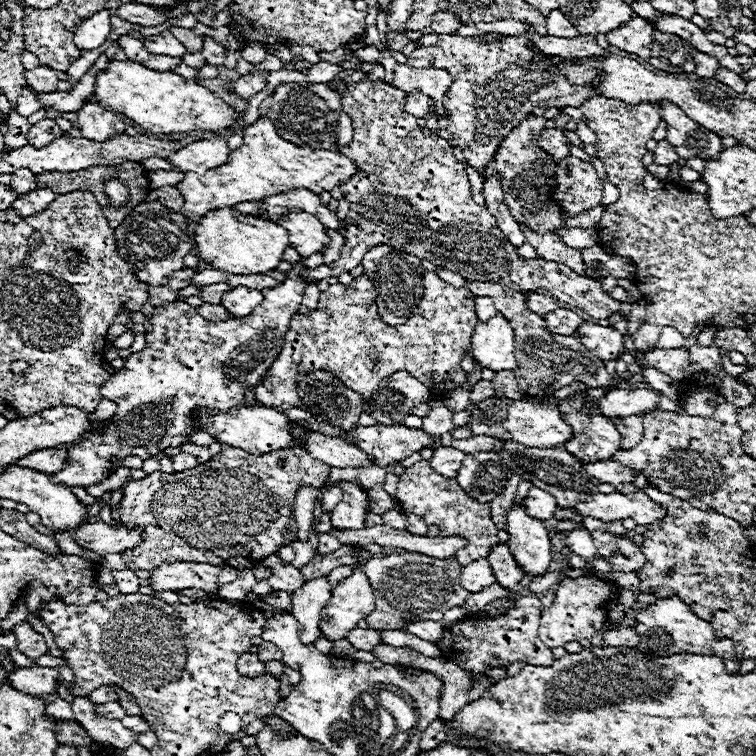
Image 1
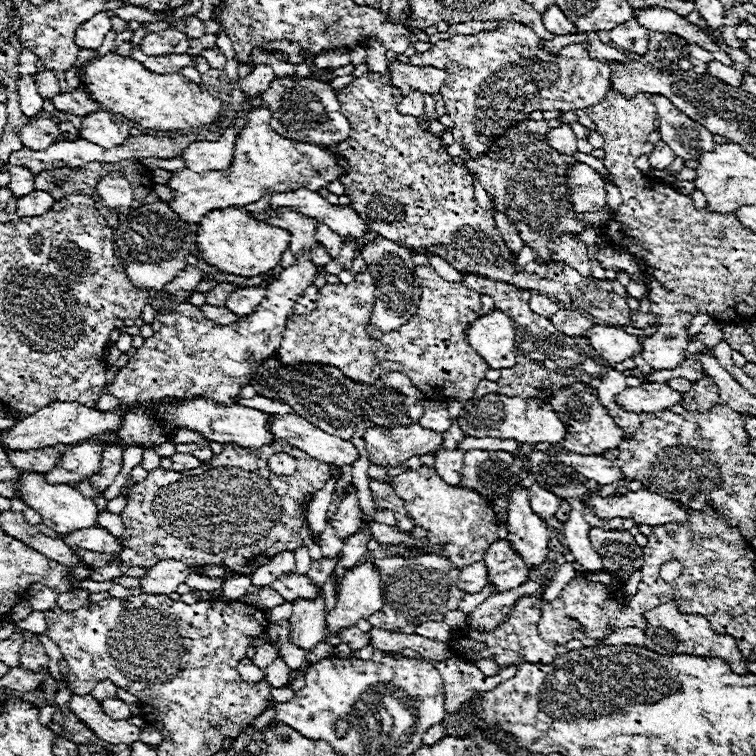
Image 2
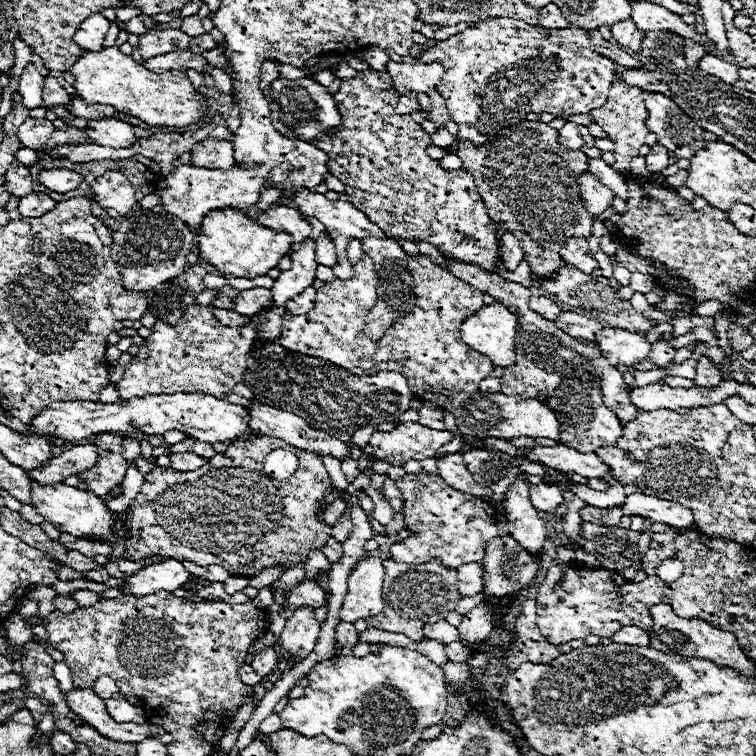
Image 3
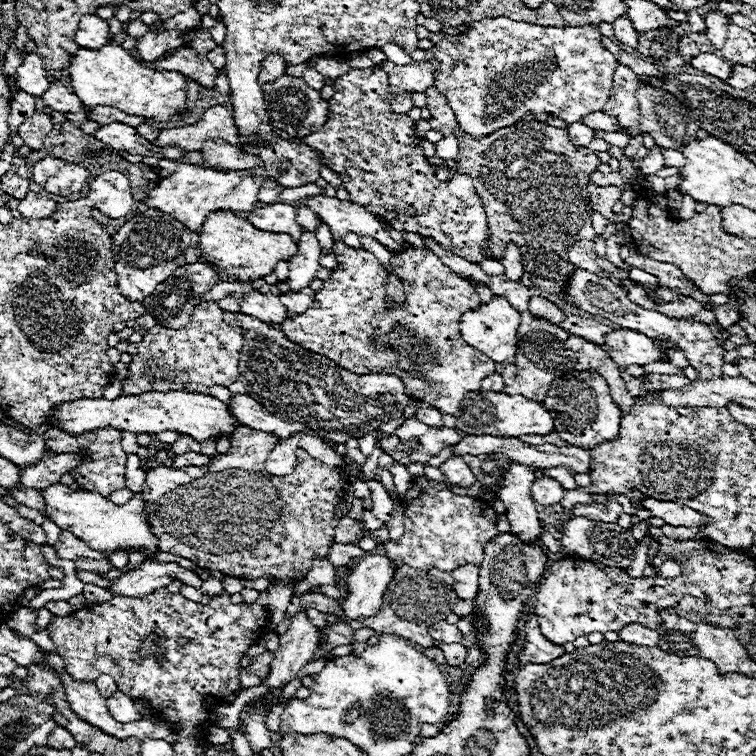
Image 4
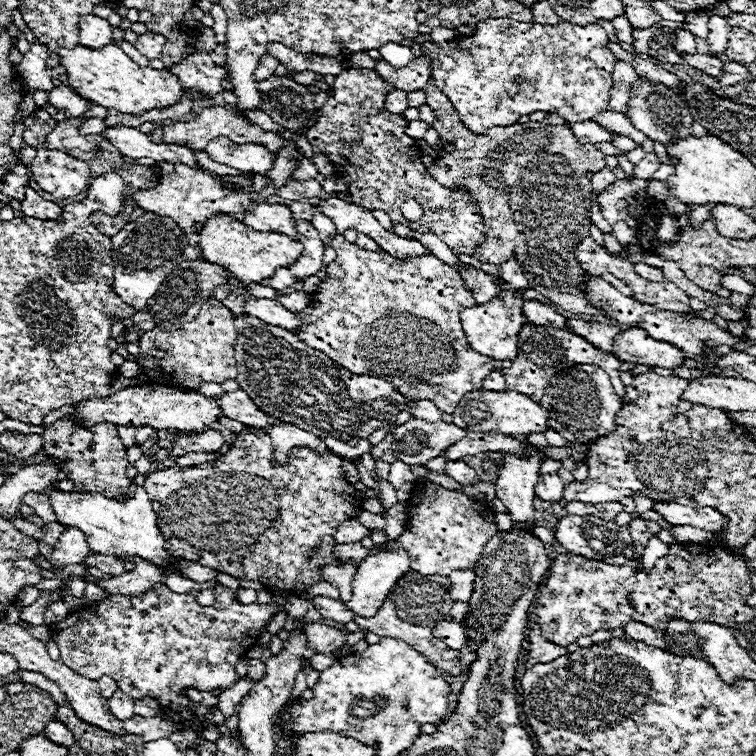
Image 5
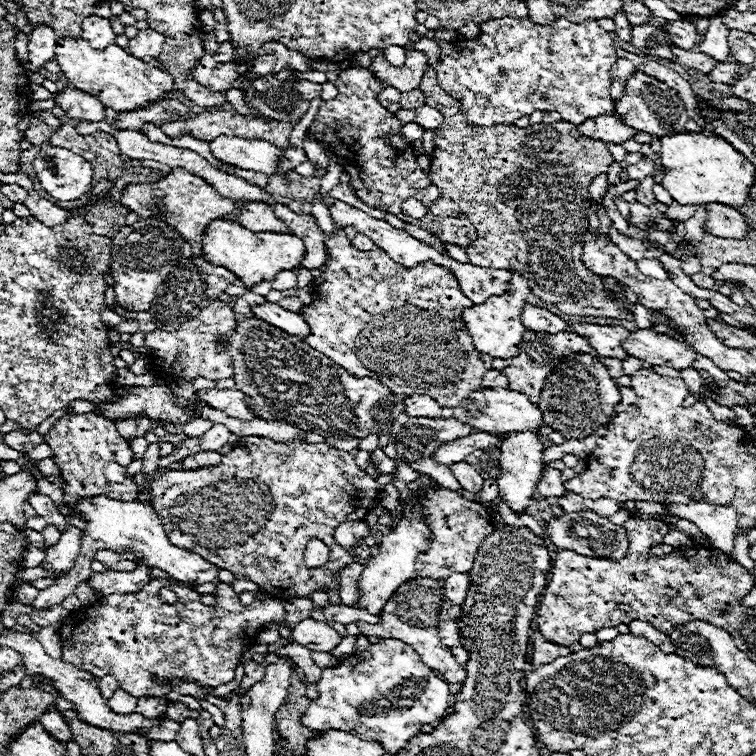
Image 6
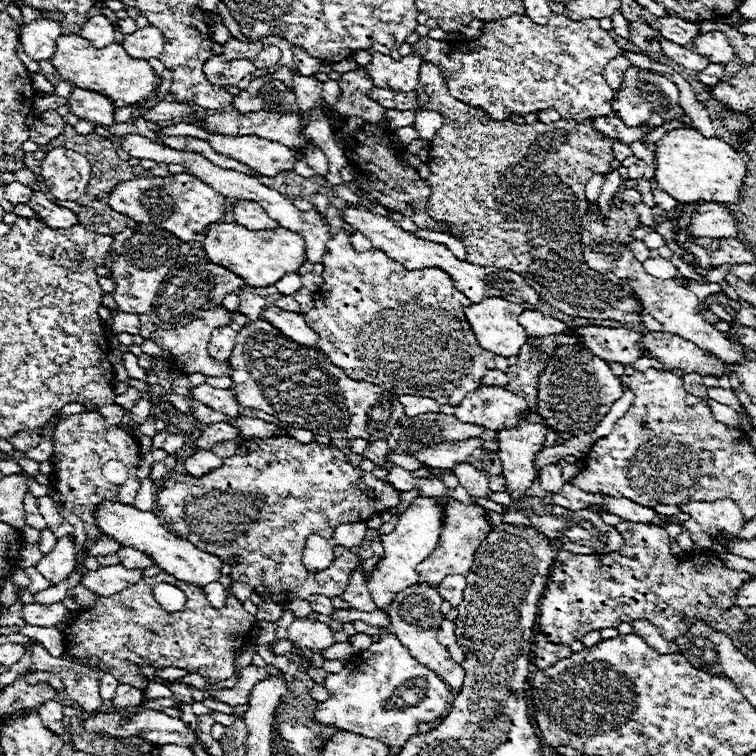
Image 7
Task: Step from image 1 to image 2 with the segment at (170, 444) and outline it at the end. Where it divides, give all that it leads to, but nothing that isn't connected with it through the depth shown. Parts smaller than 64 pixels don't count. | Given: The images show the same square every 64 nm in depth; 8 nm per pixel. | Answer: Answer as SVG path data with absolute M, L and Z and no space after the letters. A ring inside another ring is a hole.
M298 252L296 254L296 264L294 266L290 266L290 268L286 268L266 290L268 290L268 298L256 308L256 312L252 312L250 316L244 316L244 318L240 318L240 322L234 322L234 324L230 324L230 326L220 326L220 324L216 324L216 322L212 322L212 320L208 320L208 318L204 318L202 316L202 310L198 308L198 306L192 306L192 304L188 304L188 302L182 302L180 306L176 306L176 310L174 312L168 312L168 314L162 314L162 312L158 312L156 314L156 318L154 318L154 322L152 322L152 330L154 330L154 334L150 336L150 338L146 338L146 342L144 342L144 346L142 348L138 348L138 352L128 360L128 364L124 366L124 368L120 368L118 370L118 374L116 374L116 378L114 378L114 382L112 384L108 384L108 386L104 386L106 390L104 390L104 394L112 394L112 396L116 396L118 400L120 400L120 406L124 406L124 408L128 408L128 412L124 412L124 418L122 418L122 422L120 422L120 428L118 430L114 430L112 432L112 438L110 440L100 440L100 438L88 438L88 440L84 440L84 442L78 442L78 444L72 444L70 446L70 450L66 450L64 454L62 454L62 458L60 458L60 464L52 470L52 472L46 472L44 474L44 478L50 482L50 484L78 484L78 482L86 482L92 474L98 474L98 470L100 470L100 462L102 462L102 452L104 452L104 448L108 446L108 444L120 444L122 448L128 448L128 446L140 446L142 450L148 450L148 448L156 448L156 446L160 446L160 444L164 444L164 442L170 442L172 438L172 432L176 432L176 430L170 430L170 428L166 428L164 424L160 424L158 422L158 418L152 414L152 410L150 410L150 404L152 402L156 402L156 404L160 404L160 402L166 402L166 400L172 400L172 398L212 398L214 402L236 402L236 398L240 398L240 390L250 382L250 378L252 378L252 374L256 374L258 372L258 368L272 356L272 354L276 354L276 350L280 348L280 342L282 342L282 334L284 334L284 326L286 326L286 322L288 322L288 318L294 314L294 304L296 304L296 300L300 298L300 294L310 286L310 284L314 284L314 278L316 278L316 266L310 262L310 252Z

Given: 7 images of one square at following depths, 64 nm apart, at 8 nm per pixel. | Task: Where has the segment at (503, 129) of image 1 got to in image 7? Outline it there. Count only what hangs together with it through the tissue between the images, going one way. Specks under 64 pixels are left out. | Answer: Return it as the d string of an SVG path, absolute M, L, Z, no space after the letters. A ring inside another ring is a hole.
M552 14L550 22L540 26L534 24L528 16L510 16L504 20L486 22L478 40L454 44L422 36L412 46L412 52L438 66L440 74L444 74L448 92L452 92L454 98L460 98L460 102L484 110L490 120L510 120L512 114L526 116L540 110L556 110L562 118L572 118L576 122L612 114L614 92L602 74L606 64L620 54L620 48L616 46L612 36L598 26L596 18L574 22L566 16Z

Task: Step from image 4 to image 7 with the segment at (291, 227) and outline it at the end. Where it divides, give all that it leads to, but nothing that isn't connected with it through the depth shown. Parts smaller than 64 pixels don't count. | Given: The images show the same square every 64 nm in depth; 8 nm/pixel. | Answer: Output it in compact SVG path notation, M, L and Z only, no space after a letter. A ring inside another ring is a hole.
M238 200L234 204L234 218L240 226L244 226L248 230L278 228L278 222L272 220L258 202L250 202L250 200Z

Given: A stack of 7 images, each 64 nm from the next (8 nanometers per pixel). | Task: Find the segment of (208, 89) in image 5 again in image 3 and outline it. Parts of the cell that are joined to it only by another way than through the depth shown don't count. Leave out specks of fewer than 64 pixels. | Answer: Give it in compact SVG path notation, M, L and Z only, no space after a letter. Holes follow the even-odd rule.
M178 50L178 52L168 52L162 56L146 58L146 60L142 60L142 64L148 66L148 70L152 70L154 74L168 72L168 70L184 70L186 72L188 68L194 68L204 74L206 60L200 54L194 54L190 50Z

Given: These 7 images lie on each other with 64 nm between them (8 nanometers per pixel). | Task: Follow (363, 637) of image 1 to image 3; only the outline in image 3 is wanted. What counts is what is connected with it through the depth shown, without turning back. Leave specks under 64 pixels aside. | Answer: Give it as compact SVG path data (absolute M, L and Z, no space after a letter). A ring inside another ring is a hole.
M340 622L340 624L336 626L336 642L338 642L338 644L342 644L342 646L354 648L356 644L360 644L358 634L360 634L360 632L354 628L354 624Z

